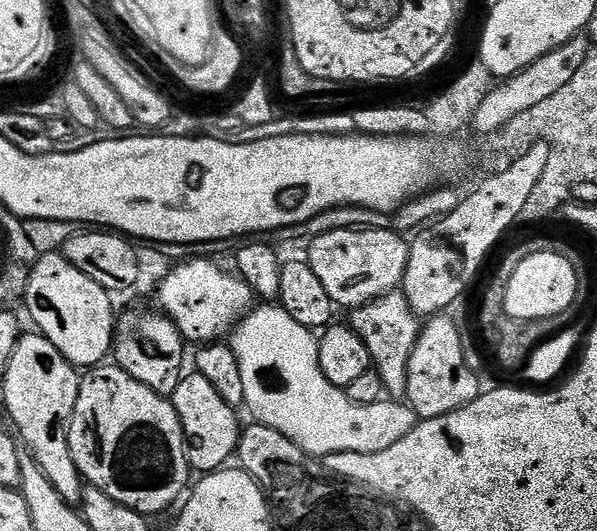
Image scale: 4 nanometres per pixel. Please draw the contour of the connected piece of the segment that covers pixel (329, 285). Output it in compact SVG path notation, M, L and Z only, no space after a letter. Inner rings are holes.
M346 228L313 236L307 246L308 265L322 282L326 294L341 309L351 310L401 287L410 244L395 230Z

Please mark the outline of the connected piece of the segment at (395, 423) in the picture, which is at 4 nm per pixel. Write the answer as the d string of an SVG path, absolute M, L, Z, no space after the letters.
M264 302L259 306L253 307L230 333L230 343L238 358L238 367L242 369L242 386L246 390L244 403L247 411L252 411L251 419L255 423L270 426L278 430L278 434L286 434L286 438L293 440L312 458L343 452L374 454L390 450L394 442L402 442L402 438L406 438L406 434L416 428L416 411L406 402L393 402L388 398L370 406L350 402L347 391L334 386L328 381L326 374L322 374L317 333L299 322L294 322L294 318L290 318L290 314L286 314L286 310L281 308L279 303Z

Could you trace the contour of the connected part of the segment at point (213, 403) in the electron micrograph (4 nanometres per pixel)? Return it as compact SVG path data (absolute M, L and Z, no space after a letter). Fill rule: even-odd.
M195 374L185 375L181 379L178 390L174 390L170 399L178 418L182 422L189 469L196 474L207 474L225 467L235 457L236 446L240 443L242 423L240 424L239 418L236 417L239 416L237 409L231 408L226 402L222 402L218 390L214 390L214 386L210 386L210 382L206 382L206 378Z

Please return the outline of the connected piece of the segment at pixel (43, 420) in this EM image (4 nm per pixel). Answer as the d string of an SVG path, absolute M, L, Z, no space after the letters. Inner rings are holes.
M21 335L10 366L2 378L4 384L4 408L16 427L19 443L32 455L34 462L50 480L50 486L73 506L79 505L80 495L86 487L68 445L68 424L72 421L74 406L80 393L81 373L44 336Z

